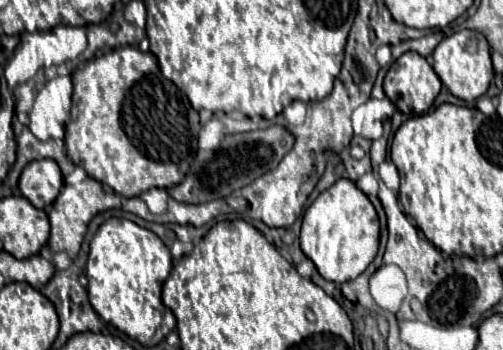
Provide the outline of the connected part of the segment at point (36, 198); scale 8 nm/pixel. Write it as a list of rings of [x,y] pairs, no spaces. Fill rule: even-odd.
[[[31,161],[19,179],[19,189],[37,209],[49,207],[63,187],[61,169],[55,161]]]

